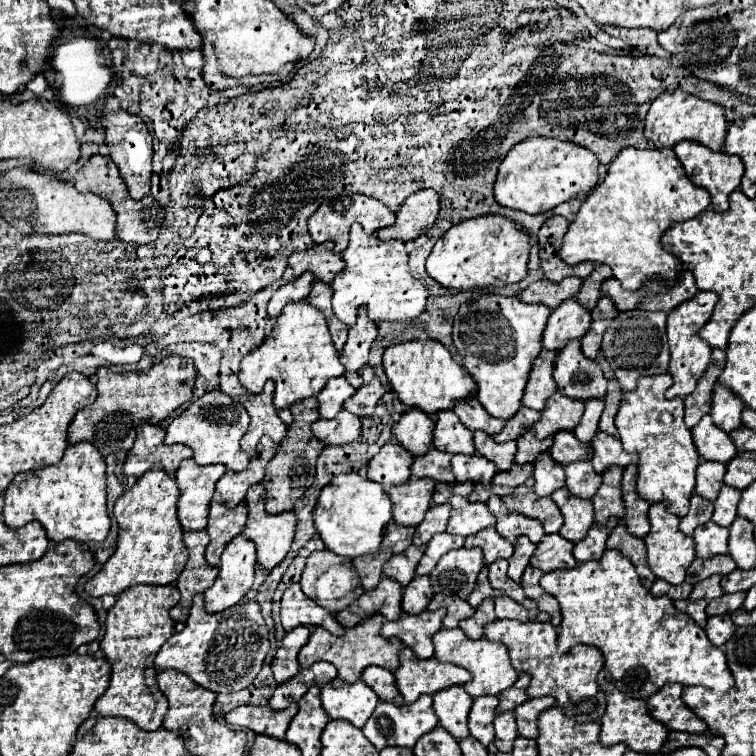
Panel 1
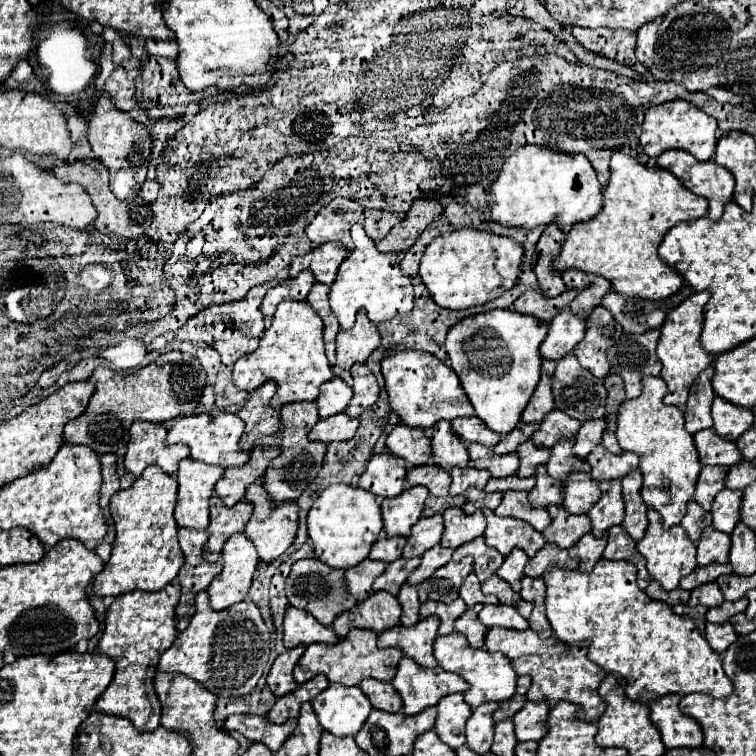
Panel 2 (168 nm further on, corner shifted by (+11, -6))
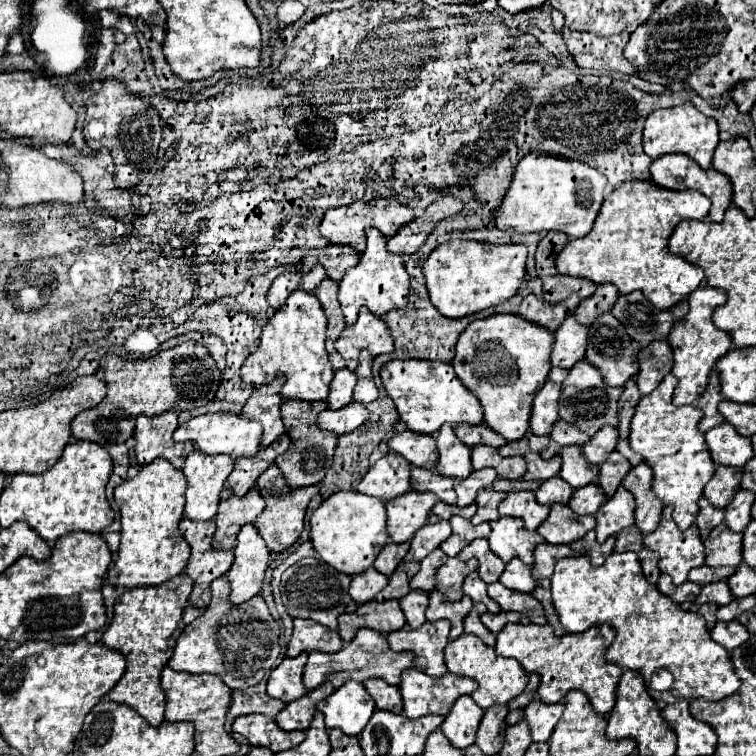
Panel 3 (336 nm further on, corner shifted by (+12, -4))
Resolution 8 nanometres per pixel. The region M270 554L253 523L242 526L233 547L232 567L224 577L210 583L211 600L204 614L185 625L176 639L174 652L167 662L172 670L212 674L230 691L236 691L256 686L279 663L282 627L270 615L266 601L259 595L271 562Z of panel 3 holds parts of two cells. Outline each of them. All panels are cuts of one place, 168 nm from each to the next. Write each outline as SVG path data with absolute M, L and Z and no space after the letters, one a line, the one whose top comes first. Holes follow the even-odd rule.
M245 524L237 534L236 544L233 547L233 563L225 572L224 577L229 584L228 601L231 604L244 603L250 598L259 595L264 580L266 568L269 567L270 550L268 550L264 539L258 533L258 529L251 524Z
M226 577L211 582L210 588L208 607L204 614L182 629L167 665L172 670L189 674L212 674L220 678L230 691L249 689L279 663L283 640L281 624L270 615L268 605L260 595L244 603L231 604Z

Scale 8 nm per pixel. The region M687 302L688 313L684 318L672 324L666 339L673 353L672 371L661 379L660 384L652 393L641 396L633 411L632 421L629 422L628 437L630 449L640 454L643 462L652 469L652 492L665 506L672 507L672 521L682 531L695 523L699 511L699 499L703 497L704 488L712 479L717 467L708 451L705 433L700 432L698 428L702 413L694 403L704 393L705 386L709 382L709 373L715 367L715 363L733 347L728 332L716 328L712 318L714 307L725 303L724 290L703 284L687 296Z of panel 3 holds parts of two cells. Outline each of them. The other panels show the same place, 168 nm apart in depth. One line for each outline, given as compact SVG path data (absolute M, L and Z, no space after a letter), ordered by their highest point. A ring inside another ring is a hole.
M700 285L689 296L688 313L684 318L674 322L667 336L667 343L672 348L673 368L671 373L677 378L677 386L673 390L672 402L676 406L693 405L700 397L709 382L709 373L715 363L732 349L732 339L728 332L716 328L713 321L714 307L725 303L725 292L720 288Z
M666 374L660 384L647 396L641 396L632 421L629 422L628 443L652 469L651 490L665 506L672 507L672 521L679 530L687 530L695 523L699 511L699 499L712 479L717 464L714 464L705 441L705 433L700 432L698 422L701 411L693 405L676 406L672 402L677 378Z

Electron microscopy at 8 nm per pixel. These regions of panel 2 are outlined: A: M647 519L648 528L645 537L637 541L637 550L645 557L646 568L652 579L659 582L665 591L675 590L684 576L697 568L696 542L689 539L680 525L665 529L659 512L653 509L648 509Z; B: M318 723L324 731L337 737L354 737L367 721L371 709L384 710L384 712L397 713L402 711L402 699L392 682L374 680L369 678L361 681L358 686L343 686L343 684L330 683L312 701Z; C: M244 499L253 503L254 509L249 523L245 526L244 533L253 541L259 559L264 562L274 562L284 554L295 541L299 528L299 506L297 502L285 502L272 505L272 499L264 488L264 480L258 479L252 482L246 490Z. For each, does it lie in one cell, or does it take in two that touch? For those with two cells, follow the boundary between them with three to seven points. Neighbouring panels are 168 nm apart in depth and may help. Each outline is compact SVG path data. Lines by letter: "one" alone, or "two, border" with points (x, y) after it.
A: one
B: two, border (357, 687), (366, 697), (373, 708)
C: one

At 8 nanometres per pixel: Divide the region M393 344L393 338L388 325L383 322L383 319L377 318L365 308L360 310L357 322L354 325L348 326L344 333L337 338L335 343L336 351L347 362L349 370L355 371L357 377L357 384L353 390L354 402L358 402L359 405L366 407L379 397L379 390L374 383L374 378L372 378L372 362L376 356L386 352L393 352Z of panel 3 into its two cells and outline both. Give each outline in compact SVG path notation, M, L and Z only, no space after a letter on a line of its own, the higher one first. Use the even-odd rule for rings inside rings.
M361 309L357 322L348 326L339 336L335 348L341 354L350 371L355 371L359 354L368 351L372 357L393 352L394 342L388 325L368 309Z
M362 351L359 354L357 367L355 367L357 384L353 390L353 401L364 407L376 401L379 397L379 390L374 383L374 378L372 378L373 360L374 357L368 351Z

